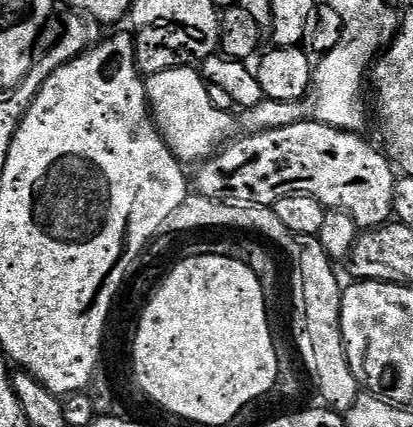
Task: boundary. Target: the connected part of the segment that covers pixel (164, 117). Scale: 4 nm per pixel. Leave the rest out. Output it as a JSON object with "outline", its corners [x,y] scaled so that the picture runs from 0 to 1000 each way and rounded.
{"outline":[[[470,155],[392,166],[363,178],[354,197],[366,274],[395,328],[404,333],[404,347],[433,370],[436,382],[479,386],[508,372],[571,314],[571,272],[516,246],[516,227],[506,227],[506,201]]]}

